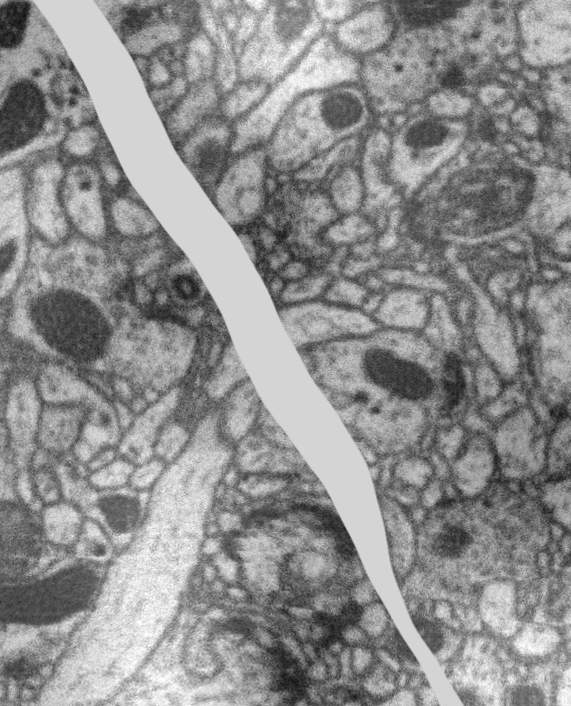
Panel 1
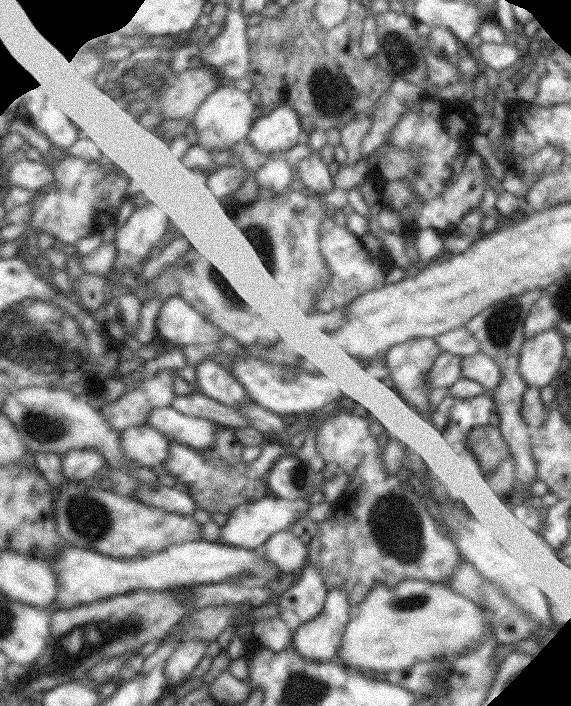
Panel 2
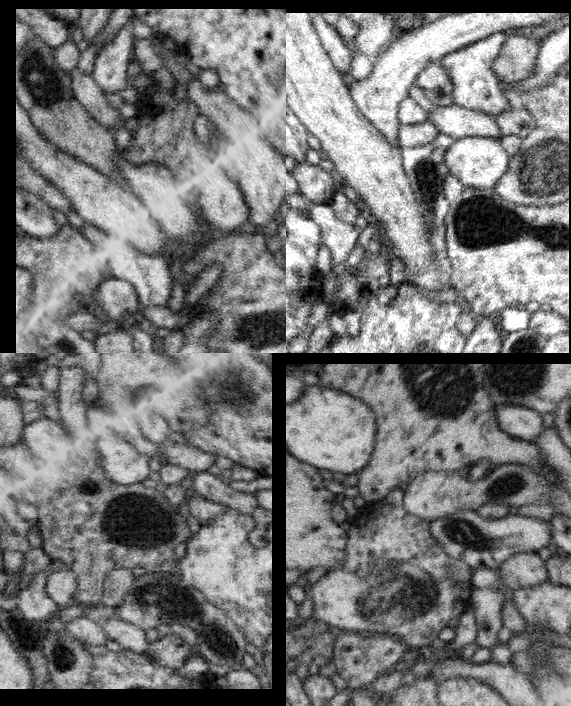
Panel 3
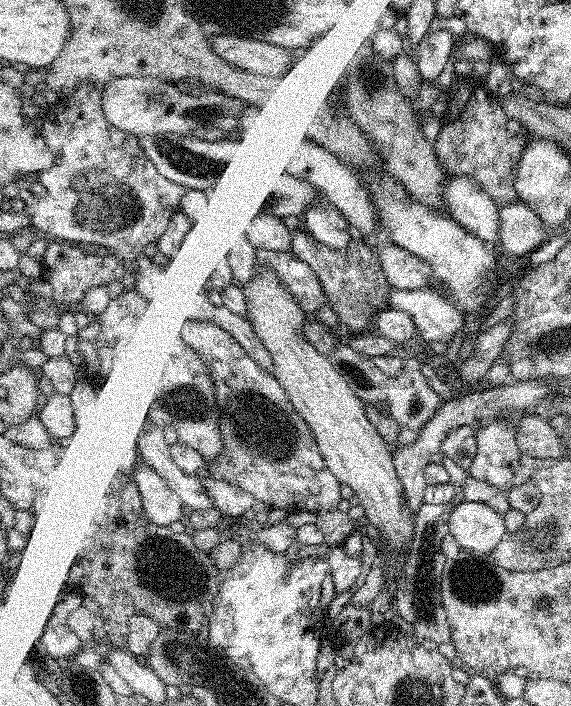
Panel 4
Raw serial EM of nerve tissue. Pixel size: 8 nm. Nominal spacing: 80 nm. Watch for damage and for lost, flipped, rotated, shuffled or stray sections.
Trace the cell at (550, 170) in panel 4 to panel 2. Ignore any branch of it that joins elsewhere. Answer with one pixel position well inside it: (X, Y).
(321, 640)

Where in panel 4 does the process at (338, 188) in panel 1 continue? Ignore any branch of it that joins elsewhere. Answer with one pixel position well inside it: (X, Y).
(272, 233)

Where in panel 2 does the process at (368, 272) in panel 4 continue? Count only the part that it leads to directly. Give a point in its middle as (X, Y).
(217, 478)

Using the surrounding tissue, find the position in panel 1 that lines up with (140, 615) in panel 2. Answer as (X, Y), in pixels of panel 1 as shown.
(264, 68)

